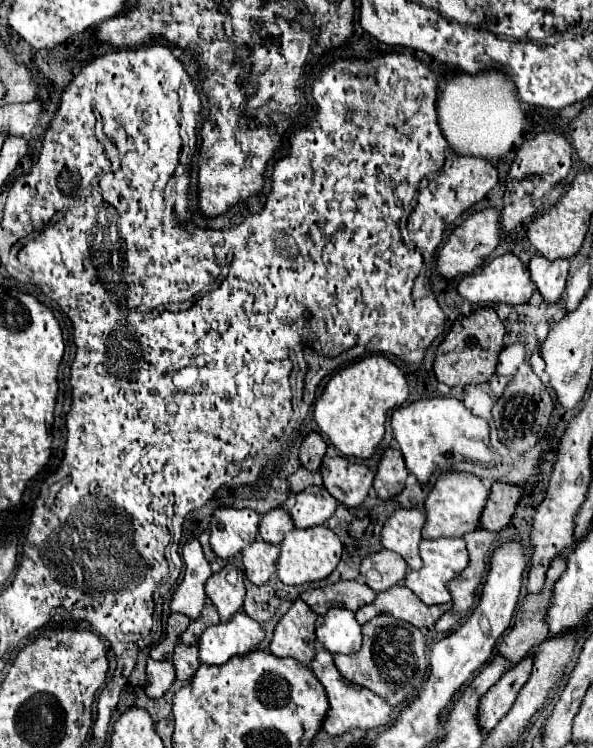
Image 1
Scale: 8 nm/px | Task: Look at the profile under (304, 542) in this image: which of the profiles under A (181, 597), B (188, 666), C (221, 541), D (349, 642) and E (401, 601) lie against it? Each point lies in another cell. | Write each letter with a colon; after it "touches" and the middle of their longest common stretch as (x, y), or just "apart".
A: apart
B: apart
C: apart
D: apart
E: apart

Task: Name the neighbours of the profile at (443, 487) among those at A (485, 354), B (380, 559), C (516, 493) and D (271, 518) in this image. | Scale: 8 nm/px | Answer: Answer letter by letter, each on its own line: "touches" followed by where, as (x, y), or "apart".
A: apart
B: apart
C: touches (483, 506)
D: apart

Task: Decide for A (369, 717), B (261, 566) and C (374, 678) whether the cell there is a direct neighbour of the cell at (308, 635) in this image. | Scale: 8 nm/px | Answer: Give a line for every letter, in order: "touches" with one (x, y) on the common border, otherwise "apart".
A: touches (314, 656)
B: apart
C: apart

